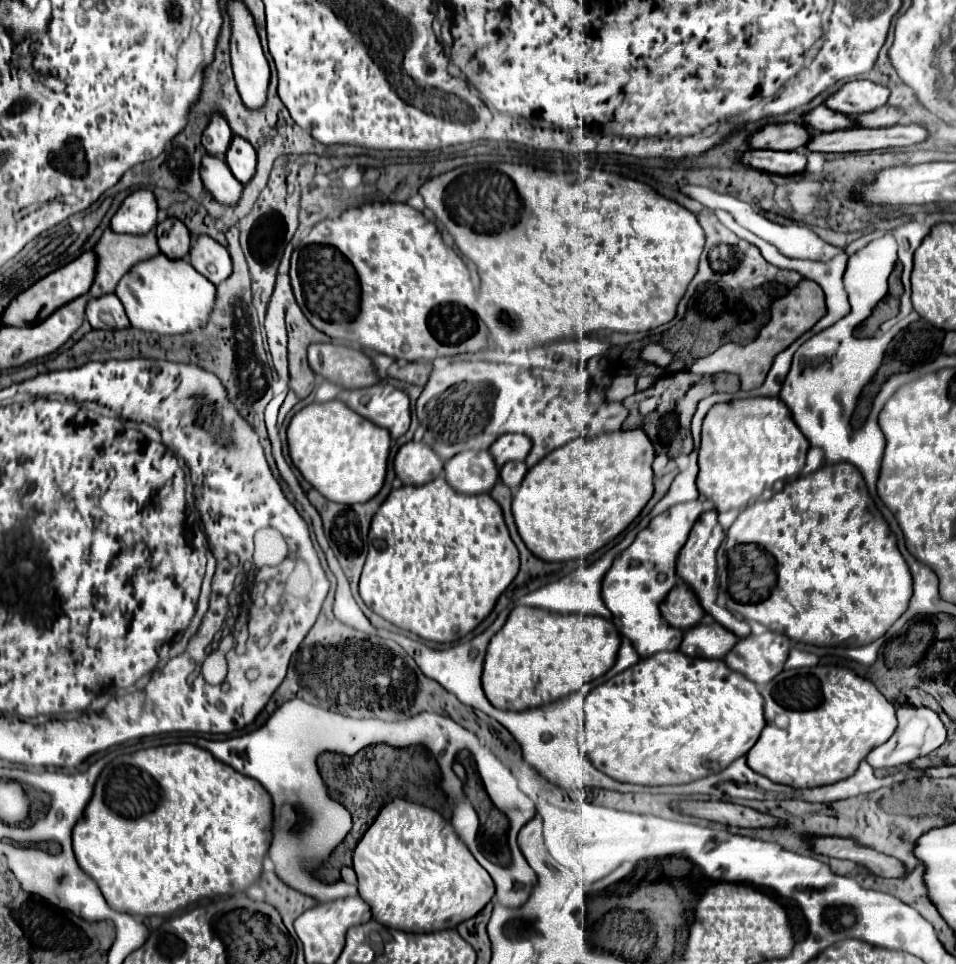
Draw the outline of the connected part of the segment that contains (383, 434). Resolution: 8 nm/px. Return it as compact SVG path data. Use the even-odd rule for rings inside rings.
M340 400L330 402L312 402L292 418L288 426L288 454L292 464L300 470L300 474L328 500L340 504L358 504L376 496L384 484L386 464L390 452L390 434L386 428L378 428L370 420L358 416L354 410L346 408Z

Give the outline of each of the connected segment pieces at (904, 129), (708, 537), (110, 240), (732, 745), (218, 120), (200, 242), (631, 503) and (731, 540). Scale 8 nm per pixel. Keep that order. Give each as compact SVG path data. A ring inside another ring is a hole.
M894 124L890 128L846 128L836 132L814 132L810 136L810 144L806 150L810 152L868 152L868 150L882 150L882 148L904 148L918 144L926 138L926 130L916 124Z
M716 510L704 512L704 514L700 516L700 520L694 524L688 542L686 542L684 548L680 550L678 564L676 564L676 574L694 590L694 594L698 596L702 608L704 608L718 624L722 624L724 628L728 628L730 632L734 632L738 638L742 638L742 636L748 636L748 634L750 634L748 622L734 618L726 608L718 608L718 604L716 604L716 594L718 594L718 592L716 592L716 550L718 550L718 546L720 546L722 540L724 540L724 530L722 530L722 526L720 526L720 522L718 522Z
M106 228L94 246L98 256L98 274L88 296L102 296L114 292L118 280L138 262L152 258L160 252L156 232L148 236L118 236L112 228Z
M658 652L658 656L650 656L640 660L638 664L634 664L632 668L616 674L614 678L606 680L604 684L596 686L584 702L584 716L586 716L586 746L588 746L588 756L592 760L592 764L612 776L614 780L620 782L632 782L632 784L646 784L646 786L658 786L658 784L688 784L694 782L698 778L704 778L708 774L720 772L724 770L730 762L734 762L736 758L744 756L758 740L762 728L766 726L764 720L764 702L762 696L756 688L754 682L746 680L746 676L742 676L740 672L734 672L730 668L726 668L724 660L702 660L702 658L690 658L682 652Z
M218 114L210 116L210 124L202 134L202 146L206 148L206 152L212 156L224 154L228 150L230 140L232 140L232 132L230 126L226 124L226 118Z
M198 236L194 246L190 248L188 256L190 256L190 264L200 274L210 278L214 284L220 284L232 272L232 262L230 262L228 250L210 236Z
M590 420L590 428L584 436L578 436L581 438L564 444L562 448L556 448L542 462L530 468L514 496L512 512L518 526L518 534L528 546L528 550L540 560L564 562L590 556L598 548L612 542L642 512L646 502L652 498L654 448L648 436L642 430L600 433L603 432L592 434Z
M832 464L822 466L820 470L800 476L784 486L782 492L776 492L770 500L758 502L755 498L748 501L744 510L738 514L736 522L726 532L726 558L728 558L728 608L732 612L738 612L746 620L756 620L764 624L768 630L788 636L796 642L806 642L814 646L864 646L868 642L878 640L886 634L886 630L906 612L910 596L912 596L912 576L908 570L908 564L902 560L902 554L896 546L896 536L890 532L888 522L882 518L880 510L876 508L874 500L868 494L866 482L862 480L862 474L852 464Z

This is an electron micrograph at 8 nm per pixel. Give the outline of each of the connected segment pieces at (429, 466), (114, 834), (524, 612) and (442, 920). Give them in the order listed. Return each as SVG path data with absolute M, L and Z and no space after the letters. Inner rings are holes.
M408 442L398 450L394 458L394 470L402 484L418 486L438 478L444 470L444 464L430 446L422 442Z
M168 744L138 750L134 754L124 754L114 758L100 774L96 782L96 790L92 800L88 802L84 816L76 822L72 830L72 846L76 860L80 868L96 880L100 886L106 902L110 908L116 912L126 912L132 916L170 916L178 908L184 908L200 898L210 898L218 894L234 894L234 892L244 892L248 886L258 882L258 876L262 874L262 860L270 848L272 840L272 798L270 794L262 788L262 784L254 782L254 778L242 776L228 764L222 764L220 760L212 758L208 750L198 748L194 744Z
M516 606L510 612L504 628L488 644L484 674L482 674L482 686L486 698L490 700L492 706L502 710L526 710L560 700L572 692L578 692L582 684L592 682L602 674L606 674L616 662L620 642L622 640L616 626L602 616L556 614L542 608Z
M400 798L386 804L366 830L354 848L352 868L358 876L358 894L372 908L372 918L386 928L414 934L456 928L494 896L490 874L462 844L452 824L438 812Z

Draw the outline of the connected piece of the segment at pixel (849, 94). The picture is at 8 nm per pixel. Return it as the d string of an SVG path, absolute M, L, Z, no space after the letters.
M854 80L846 82L838 92L830 94L826 98L826 106L834 112L846 114L846 116L856 116L864 112L872 112L880 106L886 104L890 92L870 80Z

